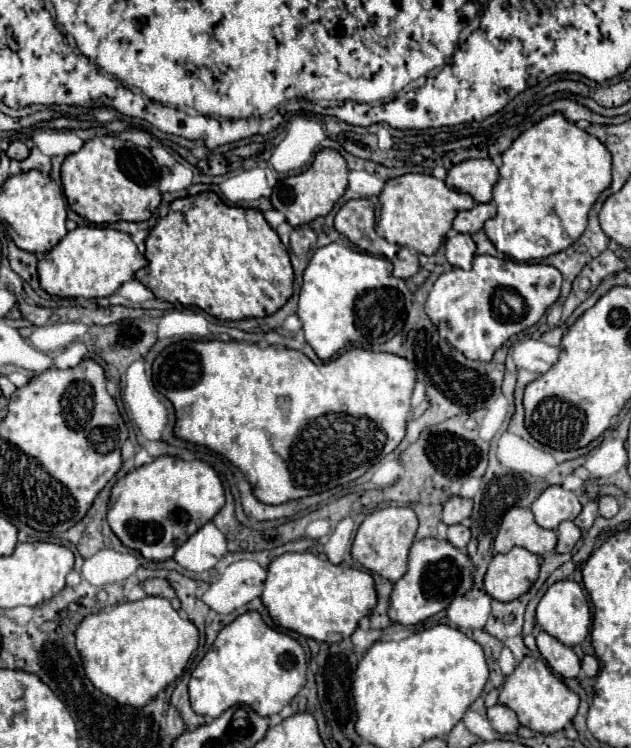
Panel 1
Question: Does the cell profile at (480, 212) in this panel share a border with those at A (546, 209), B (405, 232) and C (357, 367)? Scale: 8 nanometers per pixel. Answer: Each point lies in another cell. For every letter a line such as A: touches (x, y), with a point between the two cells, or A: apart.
A: touches (491, 218)
B: touches (459, 212)
C: apart

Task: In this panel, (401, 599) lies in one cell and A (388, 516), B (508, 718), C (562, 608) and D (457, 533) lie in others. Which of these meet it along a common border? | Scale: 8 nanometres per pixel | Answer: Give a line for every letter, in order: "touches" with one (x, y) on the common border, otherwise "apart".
A: touches (407, 562)
B: apart
C: apart
D: touches (454, 545)

